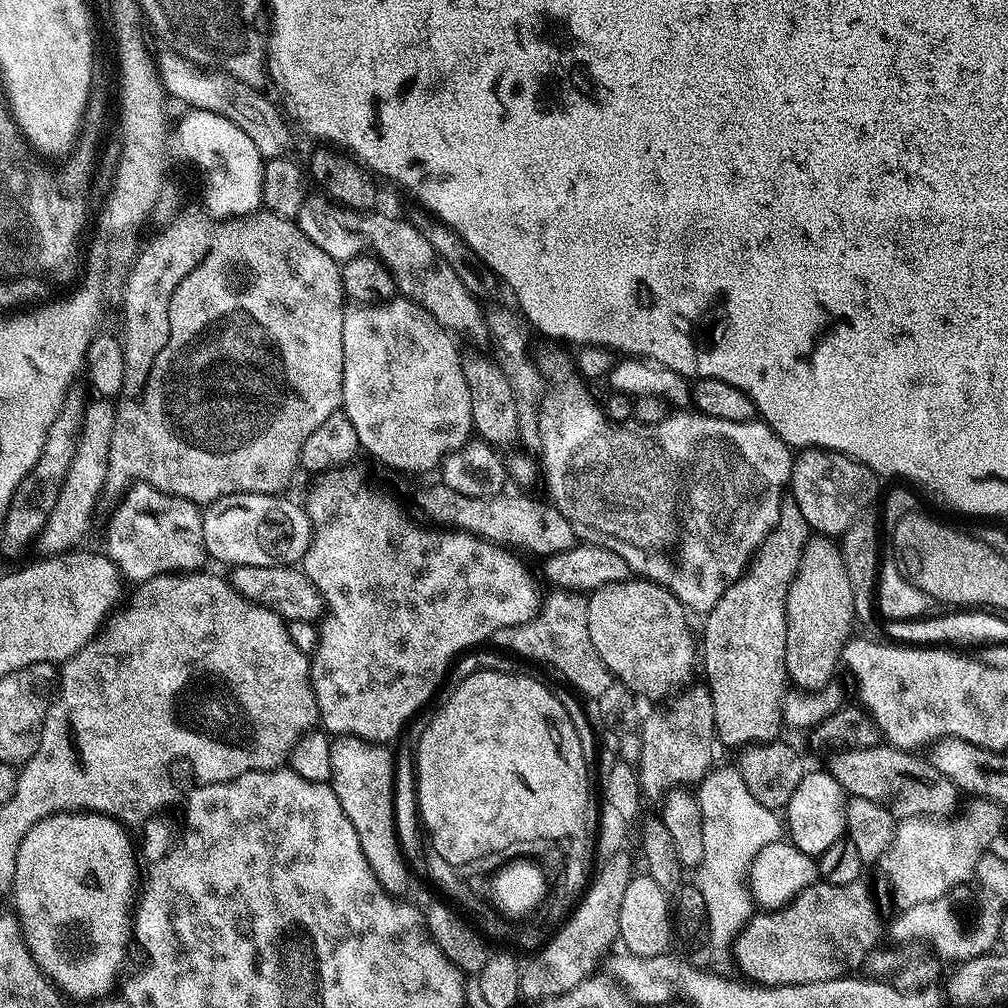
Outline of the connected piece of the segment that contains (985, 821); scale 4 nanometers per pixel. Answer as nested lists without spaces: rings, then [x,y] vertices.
[[[972,798],[967,802],[969,804],[964,809],[961,807],[958,814],[947,818],[905,816],[897,823],[894,842],[890,842],[882,867],[892,882],[892,896],[901,909],[934,902],[934,898],[942,898],[942,894],[975,877],[978,862],[1004,828],[1006,812],[993,800]]]

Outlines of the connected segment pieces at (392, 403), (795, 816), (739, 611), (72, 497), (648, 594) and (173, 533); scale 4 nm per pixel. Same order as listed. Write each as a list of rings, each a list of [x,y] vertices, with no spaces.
[[[393,298],[385,304],[362,304],[345,307],[342,318],[342,358],[344,359],[344,377],[342,410],[354,422],[358,442],[365,453],[369,452],[376,460],[381,460],[388,468],[397,468],[400,472],[428,472],[439,469],[441,460],[454,450],[468,443],[473,435],[472,411],[470,410],[470,390],[466,390],[466,374],[462,374],[460,361],[461,349],[456,349],[453,333],[444,328],[422,306],[405,298]]]
[[[805,771],[786,807],[786,836],[790,843],[802,854],[819,858],[834,842],[845,839],[846,833],[846,793],[844,788],[832,777],[831,772]]]
[[[788,494],[780,503],[778,510],[778,520],[774,527],[766,534],[764,541],[756,547],[756,552],[753,553],[748,561],[747,567],[740,577],[726,590],[726,594],[722,594],[722,598],[718,598],[718,602],[710,611],[703,617],[704,620],[704,644],[702,640],[702,668],[704,664],[704,676],[708,686],[708,693],[714,702],[714,726],[716,727],[716,738],[721,745],[725,744],[728,748],[736,748],[735,750],[743,749],[751,744],[766,744],[771,740],[777,739],[781,735],[782,729],[782,699],[786,694],[786,687],[789,683],[788,671],[786,670],[786,594],[788,587],[796,570],[798,562],[801,558],[801,552],[804,549],[805,542],[810,538],[810,529],[806,518],[802,518],[802,510],[798,510],[798,502],[794,502],[794,498]]]
[[[94,398],[85,405],[82,434],[79,436],[77,453],[70,462],[62,491],[58,501],[54,502],[54,510],[50,510],[50,518],[46,518],[46,526],[42,526],[40,535],[34,541],[41,557],[59,556],[62,552],[71,552],[84,540],[88,526],[92,522],[92,514],[98,498],[101,499],[109,466],[110,436],[116,421],[115,403],[108,398]]]
[[[643,578],[610,582],[606,586],[595,588],[588,596],[588,625],[590,642],[594,642],[594,650],[598,650],[602,662],[606,662],[606,666],[619,683],[625,684],[637,697],[649,696],[650,699],[656,700],[652,702],[663,701],[669,694],[687,685],[692,667],[695,664],[697,667],[698,644],[697,641],[696,644],[692,641],[687,615],[689,616],[689,613],[684,605],[678,602],[678,598],[674,598],[670,590],[655,584],[653,580]]]
[[[138,483],[133,484],[131,488],[126,491],[123,499],[117,504],[119,504],[119,506],[108,524],[108,548],[106,547],[106,554],[127,581],[130,579],[132,580],[131,583],[137,584],[149,580],[150,577],[169,574],[187,574],[191,571],[199,571],[205,565],[203,562],[204,560],[207,561],[208,555],[204,543],[202,542],[202,514],[197,505],[192,504],[188,499],[182,499],[160,492],[157,488],[150,487],[149,484]]]

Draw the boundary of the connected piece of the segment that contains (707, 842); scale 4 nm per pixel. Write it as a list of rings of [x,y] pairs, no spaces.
[[[736,766],[713,767],[700,781],[695,794],[702,810],[703,853],[702,862],[694,870],[694,883],[706,902],[706,944],[728,950],[754,915],[753,897],[746,885],[750,869],[764,847],[781,839],[782,820],[750,794]]]

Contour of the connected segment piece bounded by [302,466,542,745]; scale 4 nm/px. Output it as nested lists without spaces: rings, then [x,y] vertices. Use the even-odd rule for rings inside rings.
[[[345,466],[322,472],[313,480],[316,481],[308,492],[308,501],[303,501],[302,504],[308,514],[308,521],[312,524],[312,541],[304,555],[302,571],[310,578],[310,582],[314,582],[323,600],[323,607],[326,609],[318,624],[319,643],[316,651],[311,653],[308,665],[308,672],[312,675],[314,698],[318,702],[318,710],[322,717],[322,728],[333,737],[357,736],[358,739],[368,740],[370,743],[387,745],[390,740],[395,741],[405,731],[409,721],[423,709],[420,707],[435,694],[436,687],[446,680],[450,665],[461,653],[483,645],[480,643],[483,640],[487,641],[498,630],[533,620],[540,610],[542,591],[540,592],[539,586],[536,585],[531,570],[516,557],[519,555],[515,551],[454,527],[423,528],[422,525],[415,524],[404,513],[403,506],[390,493],[379,492],[374,485],[368,484],[367,478],[356,469],[356,466]]]

